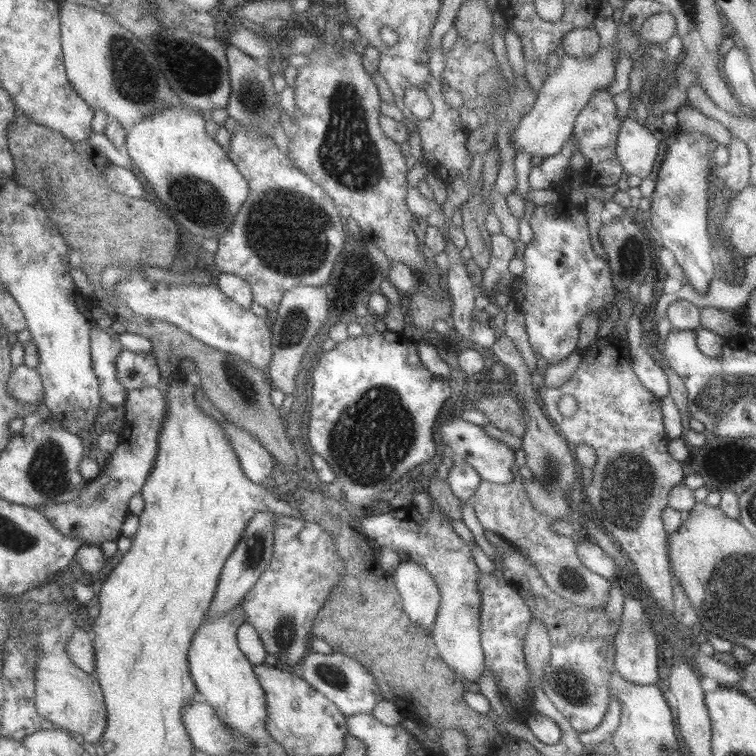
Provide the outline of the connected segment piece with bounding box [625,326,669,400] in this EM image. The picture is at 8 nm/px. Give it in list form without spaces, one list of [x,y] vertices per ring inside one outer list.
[[[644,326],[625,329],[628,353],[631,357],[631,369],[641,384],[660,400],[665,394],[668,394],[669,383],[665,371],[659,367],[653,355],[641,346],[643,330]]]

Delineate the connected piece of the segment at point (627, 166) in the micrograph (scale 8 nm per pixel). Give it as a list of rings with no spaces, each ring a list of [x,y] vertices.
[[[631,113],[621,124],[616,142],[616,157],[624,172],[645,178],[653,170],[659,142]]]

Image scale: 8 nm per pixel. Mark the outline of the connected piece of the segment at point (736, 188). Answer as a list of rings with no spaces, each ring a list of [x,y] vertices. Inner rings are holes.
[[[731,135],[727,144],[729,158],[725,166],[713,168],[714,178],[718,178],[718,185],[723,185],[729,195],[736,196],[749,185],[750,158],[747,145],[737,137]]]

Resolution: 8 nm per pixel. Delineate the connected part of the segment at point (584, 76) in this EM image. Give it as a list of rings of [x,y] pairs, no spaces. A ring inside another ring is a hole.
[[[617,22],[617,35],[615,42],[607,47],[601,47],[589,59],[579,59],[573,55],[565,55],[559,60],[559,67],[555,73],[546,77],[540,92],[536,105],[521,120],[519,128],[513,134],[513,147],[517,152],[527,152],[532,155],[542,157],[551,157],[559,154],[563,146],[573,136],[574,120],[589,97],[597,89],[605,90],[615,74],[615,58],[619,54],[629,56],[631,52],[637,50],[637,35],[635,35],[629,25],[623,22]]]

